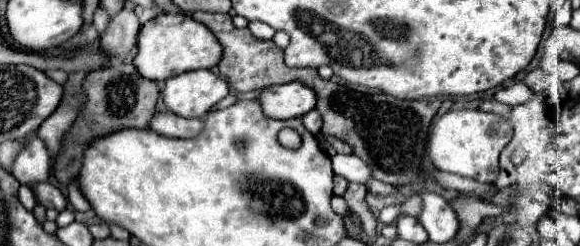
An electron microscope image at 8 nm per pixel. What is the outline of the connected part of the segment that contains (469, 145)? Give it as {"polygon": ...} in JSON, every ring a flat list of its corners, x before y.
{"polygon":[[449,110,433,122,425,150,437,170,493,184,499,174,499,154,511,138,513,126,503,116,481,110]]}

